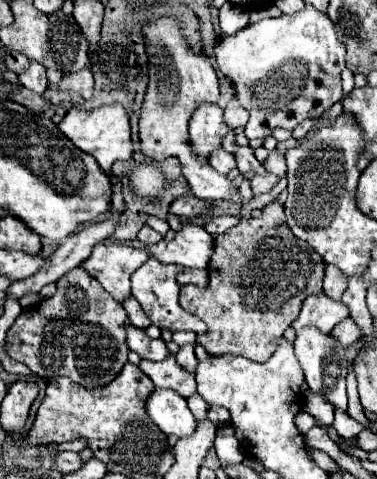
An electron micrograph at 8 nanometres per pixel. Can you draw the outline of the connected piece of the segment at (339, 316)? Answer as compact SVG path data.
M318 293L304 301L298 319L290 327L294 331L300 331L302 327L316 327L322 333L330 333L346 317L348 307L342 301L332 301L324 293Z

